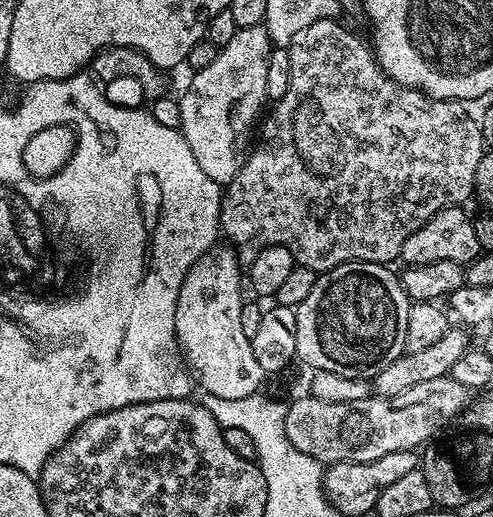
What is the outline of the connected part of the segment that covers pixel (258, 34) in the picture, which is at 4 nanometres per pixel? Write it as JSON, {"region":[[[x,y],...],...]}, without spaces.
{"region":[[[264,24],[239,28],[231,41],[218,49],[215,60],[192,75],[185,95],[180,95],[181,135],[191,144],[191,153],[199,160],[199,168],[211,180],[228,184],[239,172],[237,158],[233,158],[233,138],[245,130],[249,118],[259,118],[261,105],[266,105],[267,60],[272,49],[273,41]]]}

